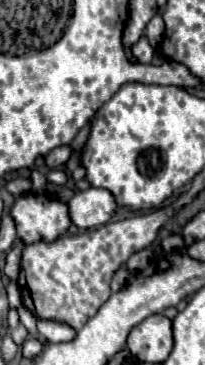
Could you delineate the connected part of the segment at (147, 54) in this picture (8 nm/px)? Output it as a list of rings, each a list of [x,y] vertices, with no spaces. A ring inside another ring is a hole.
[[[141,38],[141,40],[133,46],[133,56],[135,56],[140,63],[151,63],[154,54],[155,51],[152,46],[149,46],[147,38]]]

